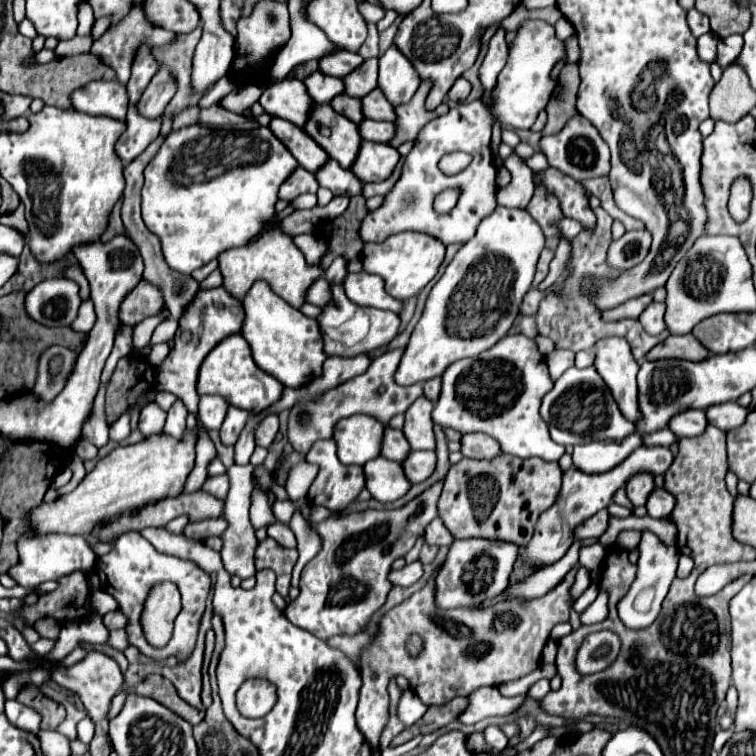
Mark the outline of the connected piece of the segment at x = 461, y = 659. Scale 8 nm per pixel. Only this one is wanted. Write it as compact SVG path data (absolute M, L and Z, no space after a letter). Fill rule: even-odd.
M571 570L559 586L555 586L551 592L547 592L543 598L535 600L509 600L499 602L489 610L435 610L433 604L433 580L419 592L415 592L409 600L401 602L393 610L389 610L381 620L381 634L377 642L373 642L363 652L363 666L361 666L361 694L359 694L359 706L357 706L357 726L361 728L361 734L367 738L371 748L377 748L377 740L381 734L381 728L385 728L388 722L389 695L387 691L387 676L403 674L411 682L411 690L423 700L425 706L445 706L451 702L451 698L457 696L469 696L481 686L501 686L505 682L517 680L521 676L527 676L541 664L541 650L545 646L545 638L549 638L551 628L559 622L567 622L569 610L573 608L575 598L571 596L571 586L575 582L575 570ZM411 636L419 636L423 640L423 646L417 656L411 656L407 650L407 642Z

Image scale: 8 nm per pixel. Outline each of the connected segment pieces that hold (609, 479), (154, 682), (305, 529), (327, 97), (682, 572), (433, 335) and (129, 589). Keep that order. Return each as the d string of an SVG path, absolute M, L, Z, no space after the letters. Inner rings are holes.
M641 446L629 458L625 458L619 466L615 466L613 470L603 472L603 474L585 474L585 472L577 470L575 466L565 470L563 472L563 484L561 484L561 490L559 490L555 504L539 516L531 542L525 544L523 548L519 548L519 556L523 560L523 566L539 570L539 568L555 564L579 540L575 536L575 528L579 524L583 524L587 518L591 518L593 514L597 514L599 510L605 510L613 502L613 496L619 488L627 486L627 482L635 474L641 474L641 472L647 472L651 476L661 476L669 470L671 462L673 462L673 454L671 454L669 448Z
M159 674L147 676L147 678L135 688L135 692L141 694L141 696L149 696L149 698L161 702L163 706L167 706L169 710L173 710L175 714L179 714L181 718L185 718L185 720L187 720L189 724L193 724L193 726L199 724L199 722L205 718L205 712L203 712L203 710L195 710L195 708L189 706L185 700L181 700L179 694L177 694L177 690L175 690L175 686L173 686L167 678L159 676Z
M299 512L293 514L289 526L291 526L291 530L295 532L297 542L299 542L299 544L297 544L297 550L299 550L299 562L297 562L297 566L294 566L293 568L291 585L299 588L303 567L305 567L307 562L319 552L321 542L319 542L319 536L315 534L315 530L309 528L309 526L305 524L305 520L303 520L303 516L301 516Z
M315 72L309 78L305 78L305 86L317 104L329 104L335 96L345 92L345 84L341 78L331 78L321 72Z
M681 554L677 567L677 576L679 578L685 578L687 574L690 574L694 568L694 562L690 556Z
M495 208L477 228L477 234L465 242L459 252L455 254L453 262L447 266L441 280L433 286L427 306L423 310L421 320L417 322L411 340L403 352L403 358L395 372L395 384L399 386L411 386L423 380L431 380L441 376L449 364L461 358L479 356L483 350L491 348L495 342L499 342L519 316L519 308L523 304L523 298L527 290L531 288L535 266L539 260L541 250L545 248L545 236L539 228L539 224L531 218L527 210L517 208Z
M125 532L123 536L117 538L117 542L109 554L97 558L95 572L101 576L101 590L111 594L117 600L119 610L127 616L125 632L127 632L129 646L139 648L139 652L143 652L145 656L155 658L155 660L165 660L165 658L175 656L179 662L185 662L191 656L195 642L197 642L201 618L205 614L205 604L207 604L207 598L211 592L211 584L213 584L211 576L203 568L199 568L191 560L183 560L183 558L177 558L171 554L157 552L155 546L151 542L147 542L139 532ZM161 580L171 580L177 584L177 588L181 592L183 608L181 608L179 616L175 618L175 630L173 630L171 642L165 648L153 648L147 644L143 634L139 634L139 614L141 614L141 608L144 606L149 590L155 585L155 582L161 582Z

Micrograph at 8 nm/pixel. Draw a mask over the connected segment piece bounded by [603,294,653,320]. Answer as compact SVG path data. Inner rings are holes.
M643 294L639 298L631 298L631 300L623 302L621 306L617 306L613 310L605 310L603 316L607 316L607 320L615 320L615 318L623 318L623 316L625 318L637 318L643 312L643 308L647 304L651 304L651 302L653 302L653 296L651 294Z

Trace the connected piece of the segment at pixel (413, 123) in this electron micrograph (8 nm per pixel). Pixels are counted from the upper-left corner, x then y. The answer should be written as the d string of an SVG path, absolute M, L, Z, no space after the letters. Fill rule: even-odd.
M421 80L421 86L419 86L419 90L415 92L415 96L411 98L411 102L395 108L395 112L397 112L397 122L395 122L397 134L395 134L395 138L391 140L391 146L397 148L399 144L403 144L403 142L407 142L407 140L415 140L417 134L421 132L421 128L423 128L431 118L437 118L437 116L441 116L441 114L445 114L445 112L449 110L445 102L443 102L441 106L437 106L435 110L427 110L427 108L425 108L425 98L427 98L431 86L433 86L431 80Z

